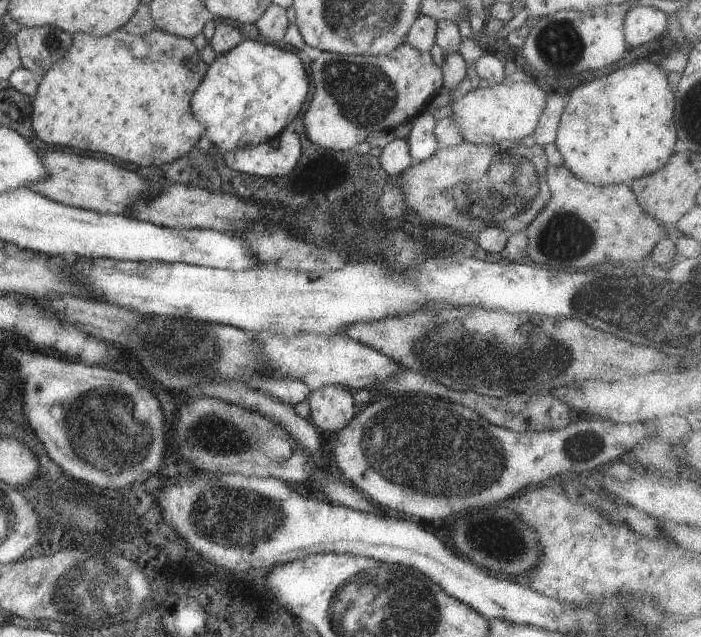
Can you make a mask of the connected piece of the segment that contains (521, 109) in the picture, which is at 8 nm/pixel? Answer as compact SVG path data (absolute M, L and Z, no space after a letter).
M506 81L497 85L468 92L465 96L450 102L450 117L457 124L459 134L464 141L496 148L510 146L521 140L528 142L541 117L546 102L547 88L539 82L524 83Z

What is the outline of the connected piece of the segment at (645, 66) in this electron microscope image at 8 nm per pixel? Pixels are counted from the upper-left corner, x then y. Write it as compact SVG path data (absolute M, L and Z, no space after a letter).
M628 62L622 69L614 67L604 73L598 73L594 76L588 76L580 81L575 82L570 86L571 99L565 105L558 128L557 137L555 143L557 144L560 154L563 156L563 165L574 173L575 177L586 181L587 183L594 183L595 185L606 186L606 184L620 184L620 182L635 181L642 175L652 174L659 168L662 168L666 162L669 161L669 157L674 153L674 144L678 139L676 125L674 122L675 111L675 92L672 91L670 82L667 80L667 71L663 69L658 63L654 62Z

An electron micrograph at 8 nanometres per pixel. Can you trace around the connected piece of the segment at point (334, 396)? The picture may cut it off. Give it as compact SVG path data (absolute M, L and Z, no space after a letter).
M326 385L312 391L308 404L310 421L321 432L338 433L358 413L351 391L340 385Z

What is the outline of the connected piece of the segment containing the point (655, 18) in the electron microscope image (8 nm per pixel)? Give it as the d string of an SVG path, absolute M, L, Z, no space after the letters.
M634 5L623 22L628 46L640 46L660 36L667 28L667 18L667 14L656 7Z

